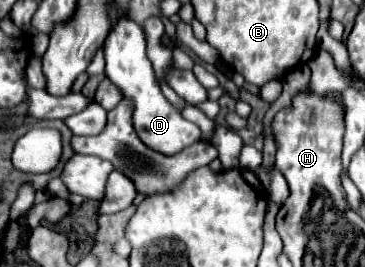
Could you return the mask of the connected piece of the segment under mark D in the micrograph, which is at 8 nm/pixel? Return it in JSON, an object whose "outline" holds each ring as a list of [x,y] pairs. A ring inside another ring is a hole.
{"outline":[[[121,17],[105,41],[105,75],[115,87],[121,89],[123,97],[133,101],[133,127],[137,137],[153,151],[173,155],[201,139],[201,129],[181,117],[165,95],[155,77],[155,69],[145,55],[145,35],[143,29],[129,17]]]}

